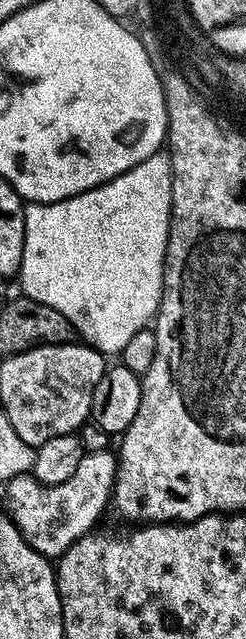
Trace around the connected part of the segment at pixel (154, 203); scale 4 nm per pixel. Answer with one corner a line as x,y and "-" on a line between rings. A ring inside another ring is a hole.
159,153
140,161
140,165
128,169
122,175
117,175
115,179
109,179
108,182
101,183
99,187
88,189
76,197
68,197
64,201
56,201
55,203
31,203
25,208
22,258
26,260
26,263
54,263
54,306
52,306
52,309
62,307
60,313
68,319
75,332
89,346
98,348
99,351
107,356
117,356
128,344
128,341
157,316
158,306
162,300
162,274
166,264
166,246
170,236
173,176
169,154

